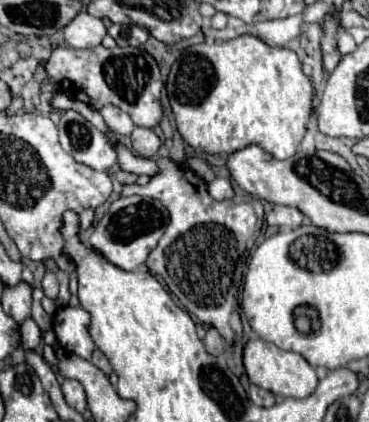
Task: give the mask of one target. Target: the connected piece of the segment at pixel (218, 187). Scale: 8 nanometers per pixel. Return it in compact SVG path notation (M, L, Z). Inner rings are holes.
M216 177L212 183L208 183L208 193L212 193L212 197L216 201L224 201L224 199L234 197L232 183L230 183L230 179L224 179L224 177Z

